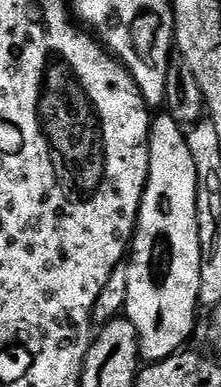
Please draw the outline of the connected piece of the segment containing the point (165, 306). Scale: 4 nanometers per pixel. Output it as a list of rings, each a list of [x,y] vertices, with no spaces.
[[[159,113],[151,120],[151,132],[147,135],[149,145],[149,173],[141,197],[139,215],[135,218],[135,233],[129,244],[129,277],[125,318],[139,335],[139,353],[147,363],[158,363],[176,354],[195,327],[195,311],[200,310],[201,289],[201,241],[199,240],[199,192],[201,172],[189,153],[187,131],[173,117]]]

